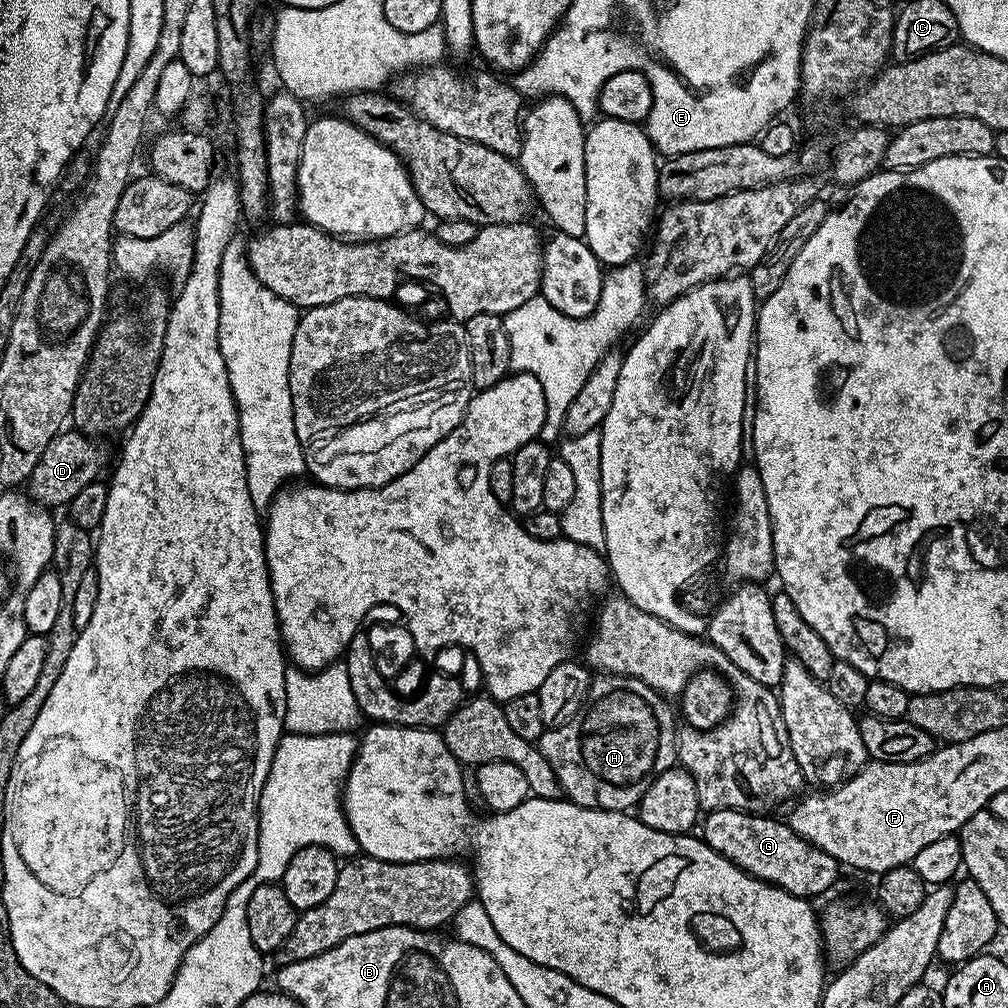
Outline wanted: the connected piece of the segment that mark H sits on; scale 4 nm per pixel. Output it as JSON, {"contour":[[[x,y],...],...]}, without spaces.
{"contour":[[[613,672],[593,675],[588,685],[588,699],[584,701],[577,716],[567,720],[561,728],[545,728],[538,741],[546,762],[554,766],[561,793],[573,804],[583,808],[605,808],[607,812],[635,809],[654,778],[673,767],[678,760],[678,723],[668,704],[671,703],[659,692],[633,676],[616,676]]]}

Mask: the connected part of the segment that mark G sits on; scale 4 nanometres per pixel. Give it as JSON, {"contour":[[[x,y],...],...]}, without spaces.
{"contour":[[[737,808],[714,810],[703,817],[702,838],[722,858],[734,862],[743,872],[765,880],[795,896],[813,898],[828,892],[842,873],[842,865],[826,850],[806,842],[783,819],[771,820],[771,815],[743,812]]]}

